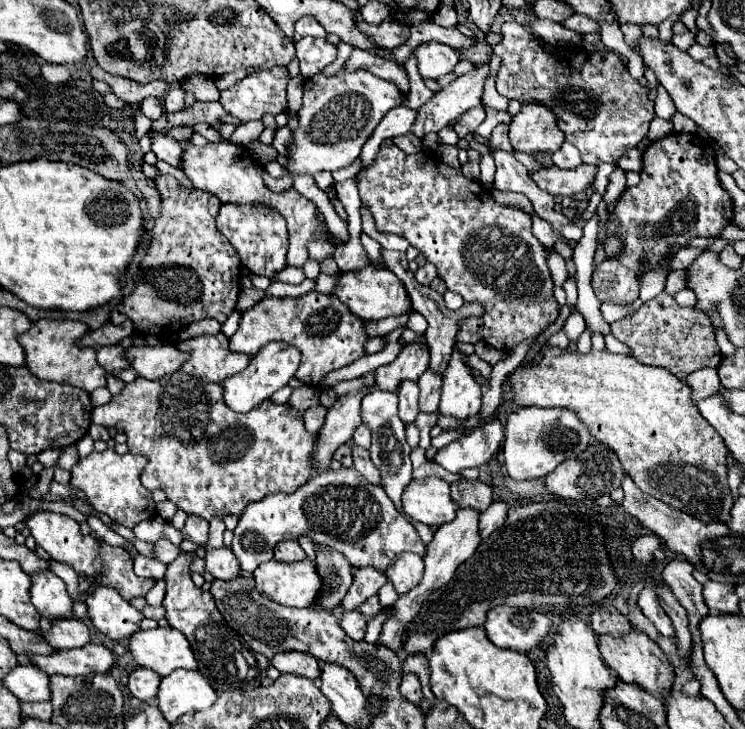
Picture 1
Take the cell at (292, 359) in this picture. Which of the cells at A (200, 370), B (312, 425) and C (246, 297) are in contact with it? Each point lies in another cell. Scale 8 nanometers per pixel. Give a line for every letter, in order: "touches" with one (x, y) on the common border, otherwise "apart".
A: touches (238, 372)
B: apart
C: apart

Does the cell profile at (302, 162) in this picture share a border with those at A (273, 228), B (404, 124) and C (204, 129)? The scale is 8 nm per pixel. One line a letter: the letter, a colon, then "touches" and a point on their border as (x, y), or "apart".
A: apart
B: touches (376, 126)
C: apart

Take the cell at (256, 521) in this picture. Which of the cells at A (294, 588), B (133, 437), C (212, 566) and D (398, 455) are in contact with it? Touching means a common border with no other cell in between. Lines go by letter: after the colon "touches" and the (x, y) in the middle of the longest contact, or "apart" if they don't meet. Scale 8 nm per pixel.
A: touches (261, 563)
B: touches (273, 493)
C: touches (235, 558)
D: touches (389, 498)

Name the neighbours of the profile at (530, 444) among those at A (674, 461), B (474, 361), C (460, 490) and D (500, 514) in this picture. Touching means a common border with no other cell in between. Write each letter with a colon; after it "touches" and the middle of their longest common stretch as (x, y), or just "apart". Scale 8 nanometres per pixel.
A: touches (566, 409)
B: apart
C: apart
D: apart

